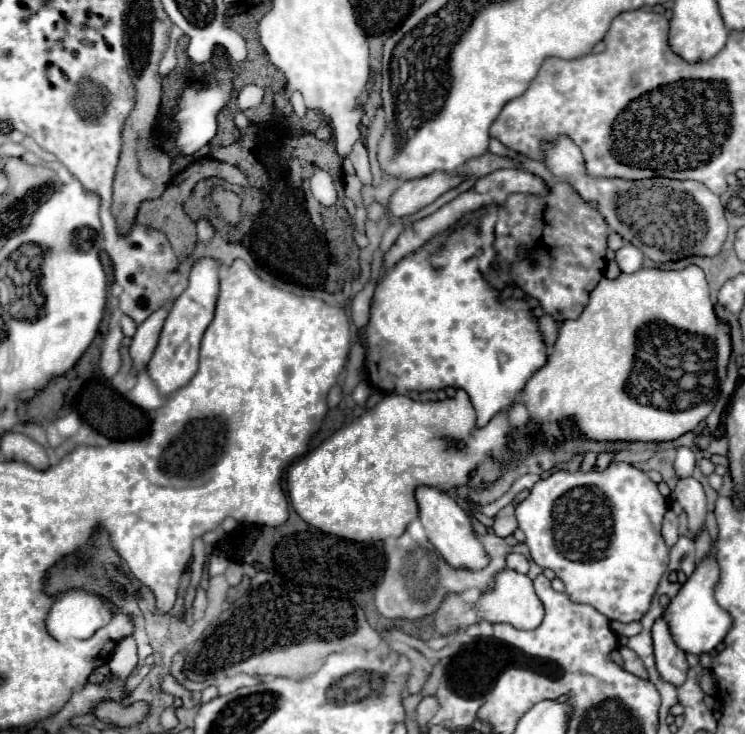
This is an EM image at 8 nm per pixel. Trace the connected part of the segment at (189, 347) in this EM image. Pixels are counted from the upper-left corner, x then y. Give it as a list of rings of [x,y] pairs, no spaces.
[[[203,256],[197,258],[189,272],[189,286],[183,290],[183,294],[173,302],[173,308],[165,320],[159,346],[149,360],[147,372],[155,380],[161,396],[169,396],[171,392],[185,386],[197,372],[199,362],[199,344],[203,338],[203,332],[213,320],[215,314],[215,300],[219,294],[219,260]]]

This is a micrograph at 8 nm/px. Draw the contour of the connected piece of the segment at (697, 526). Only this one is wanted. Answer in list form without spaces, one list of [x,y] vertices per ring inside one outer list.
[[[679,478],[675,486],[675,498],[689,516],[689,530],[701,532],[707,514],[707,498],[701,482],[695,478]]]

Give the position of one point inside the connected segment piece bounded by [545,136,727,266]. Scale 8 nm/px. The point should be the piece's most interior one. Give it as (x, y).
(668, 220)

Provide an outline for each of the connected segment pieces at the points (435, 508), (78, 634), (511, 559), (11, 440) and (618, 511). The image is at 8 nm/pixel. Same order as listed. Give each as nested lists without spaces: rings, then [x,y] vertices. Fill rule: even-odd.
[[[419,486],[415,490],[415,500],[417,500],[417,506],[419,506],[419,520],[427,530],[429,542],[437,548],[437,552],[451,566],[471,568],[471,570],[479,570],[479,568],[487,566],[489,558],[487,558],[481,542],[473,534],[469,516],[465,514],[465,510],[447,492],[439,490],[439,488],[433,488],[433,486]]]
[[[69,590],[57,596],[47,616],[47,630],[57,640],[85,640],[109,620],[111,614],[99,596],[83,590]]]
[[[511,552],[511,554],[507,554],[507,568],[515,570],[515,572],[521,572],[521,574],[527,574],[529,562],[527,562],[525,556],[521,556],[517,552]]]
[[[7,432],[1,438],[1,452],[5,454],[7,460],[27,462],[37,470],[45,470],[49,466],[47,450],[33,438],[19,432]]]
[[[611,462],[605,470],[599,470],[599,468],[593,466],[589,472],[583,472],[583,470],[577,470],[573,474],[569,474],[567,470],[553,472],[549,478],[539,480],[531,488],[531,494],[517,506],[515,516],[517,516],[519,528],[525,532],[525,538],[527,538],[525,544],[531,550],[533,562],[539,564],[541,568],[551,568],[555,572],[555,576],[559,580],[563,580],[565,594],[571,598],[571,602],[589,604],[589,606],[597,608],[601,614],[609,616],[609,620],[617,620],[617,622],[629,624],[633,620],[641,620],[641,616],[649,610],[649,604],[651,604],[651,598],[653,598],[653,594],[657,590],[657,584],[659,584],[663,572],[667,570],[669,548],[667,548],[667,544],[663,542],[663,536],[661,536],[661,522],[663,522],[663,514],[665,512],[667,512],[667,500],[661,496],[661,492],[657,490],[657,484],[643,470],[639,470],[639,468],[631,466],[631,464],[625,464],[625,462]]]

